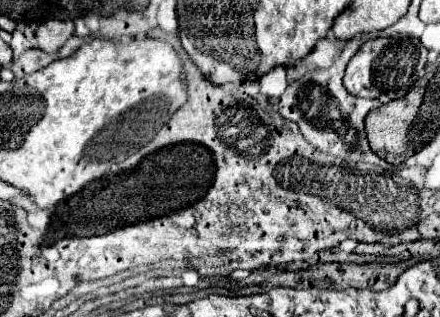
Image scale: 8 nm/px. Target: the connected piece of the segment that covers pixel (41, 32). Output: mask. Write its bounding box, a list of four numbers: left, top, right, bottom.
[35,19,75,53]

